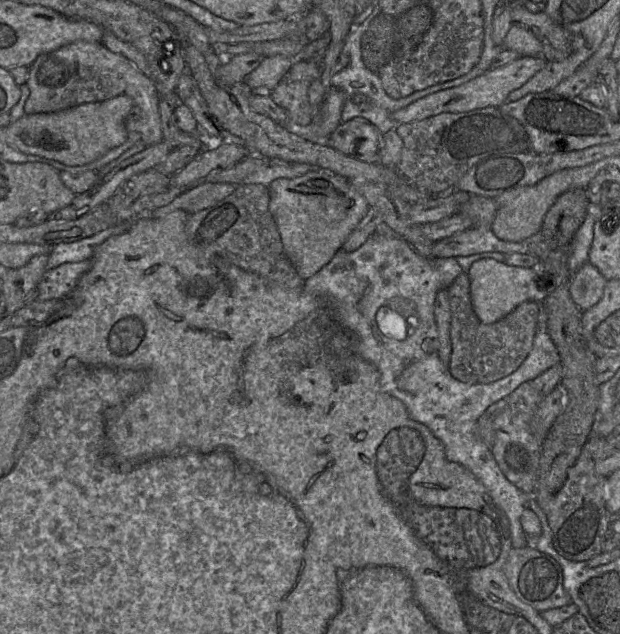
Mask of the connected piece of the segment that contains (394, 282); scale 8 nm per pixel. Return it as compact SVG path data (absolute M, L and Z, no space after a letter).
M382 224L356 250L339 249L318 272L305 280L303 289L314 296L329 300L340 314L343 324L357 339L357 352L380 372L381 391L397 398L407 408L410 417L425 426L443 443L446 458L470 470L488 490L494 503L509 520L513 548L530 544L521 526L521 514L528 506L530 496L512 484L501 471L491 448L476 434L475 425L480 415L493 403L511 394L519 385L531 381L541 373L560 364L561 356L547 330L547 313L539 305L539 316L533 347L524 362L510 375L489 384L467 384L454 378L439 357L438 329L435 320L437 293L447 289L464 270L456 258L425 258L385 224Z

